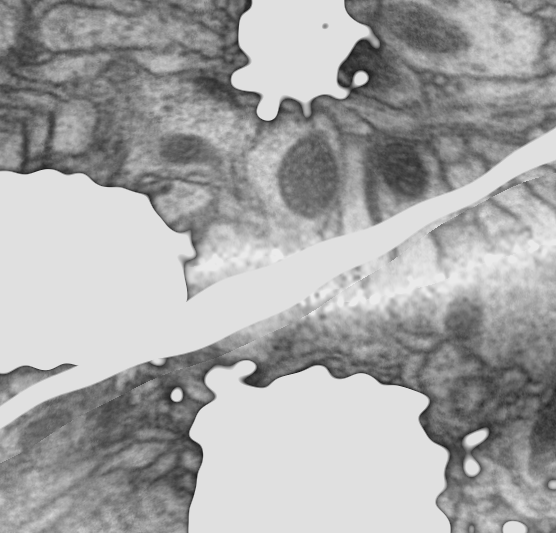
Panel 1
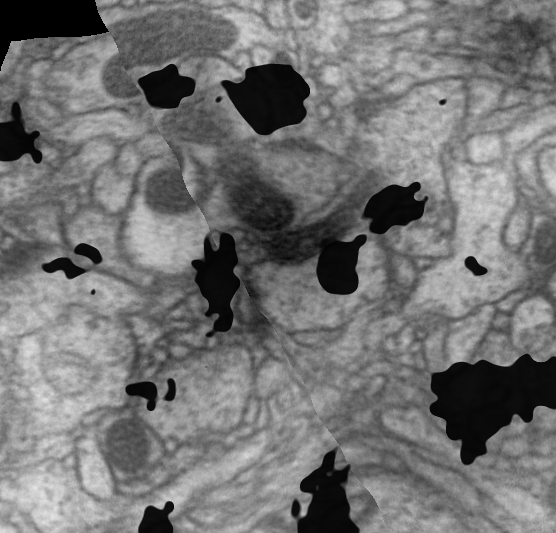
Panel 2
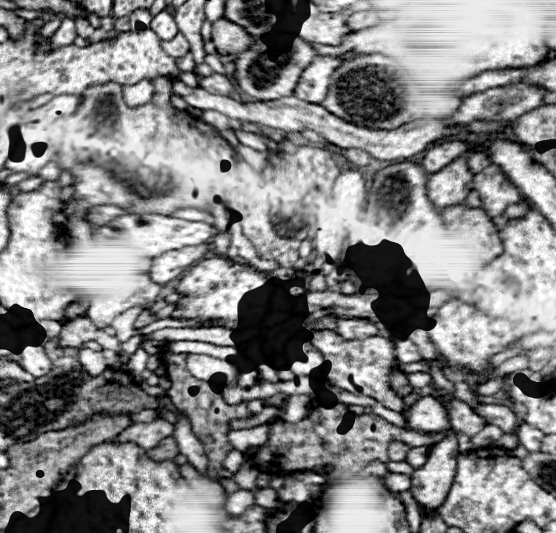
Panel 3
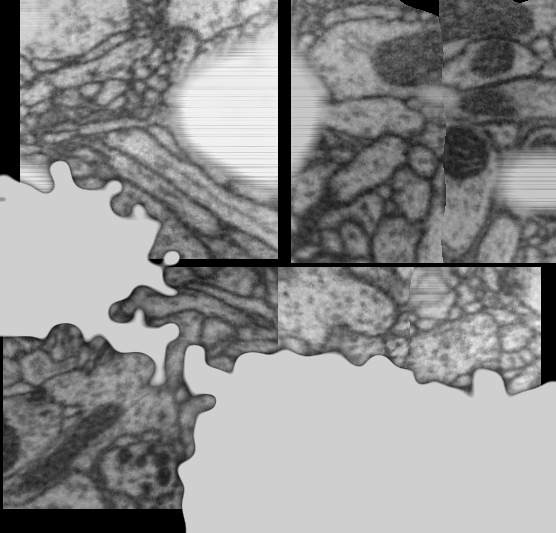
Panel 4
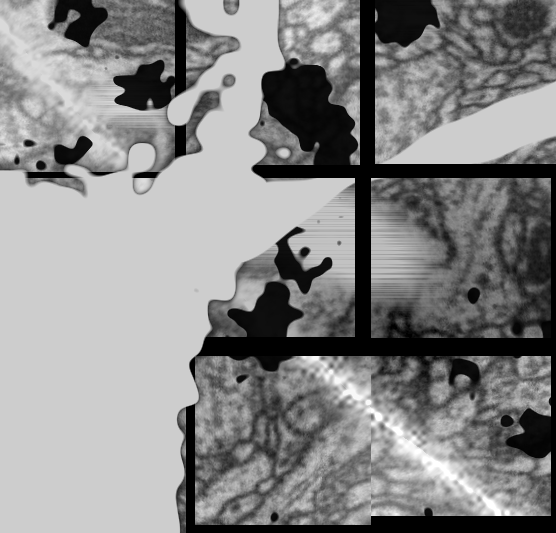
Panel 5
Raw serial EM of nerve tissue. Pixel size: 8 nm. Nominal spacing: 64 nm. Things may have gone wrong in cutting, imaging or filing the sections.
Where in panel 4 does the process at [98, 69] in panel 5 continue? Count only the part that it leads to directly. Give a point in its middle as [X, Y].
[367, 119]

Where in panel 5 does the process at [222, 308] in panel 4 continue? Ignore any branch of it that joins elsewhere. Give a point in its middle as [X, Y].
[428, 39]

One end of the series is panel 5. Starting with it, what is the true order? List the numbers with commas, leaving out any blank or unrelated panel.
5, 2, 4, 1, 3

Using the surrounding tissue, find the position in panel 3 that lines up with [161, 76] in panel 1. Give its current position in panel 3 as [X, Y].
[137, 109]

